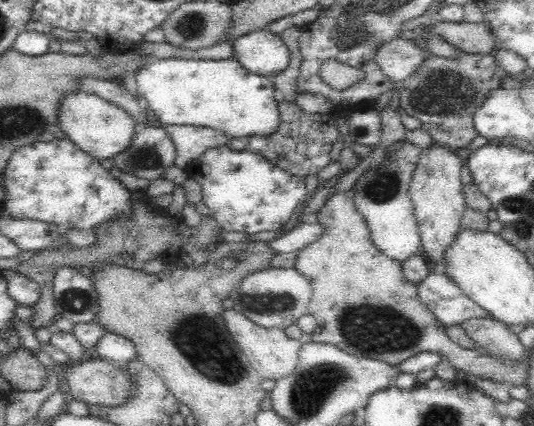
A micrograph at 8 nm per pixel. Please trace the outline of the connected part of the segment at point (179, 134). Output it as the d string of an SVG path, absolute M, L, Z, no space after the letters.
M165 125L167 134L176 146L174 164L184 169L189 160L197 158L209 148L230 144L230 136L216 128L193 125Z

